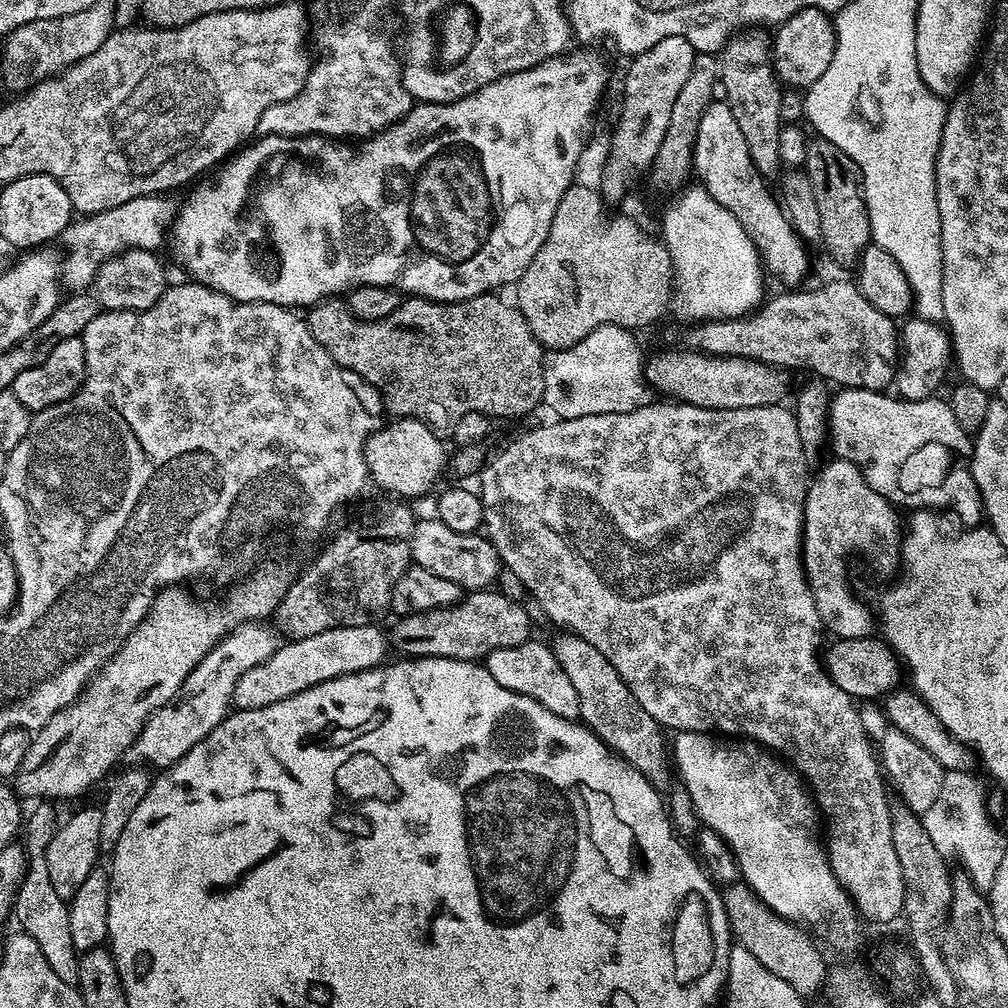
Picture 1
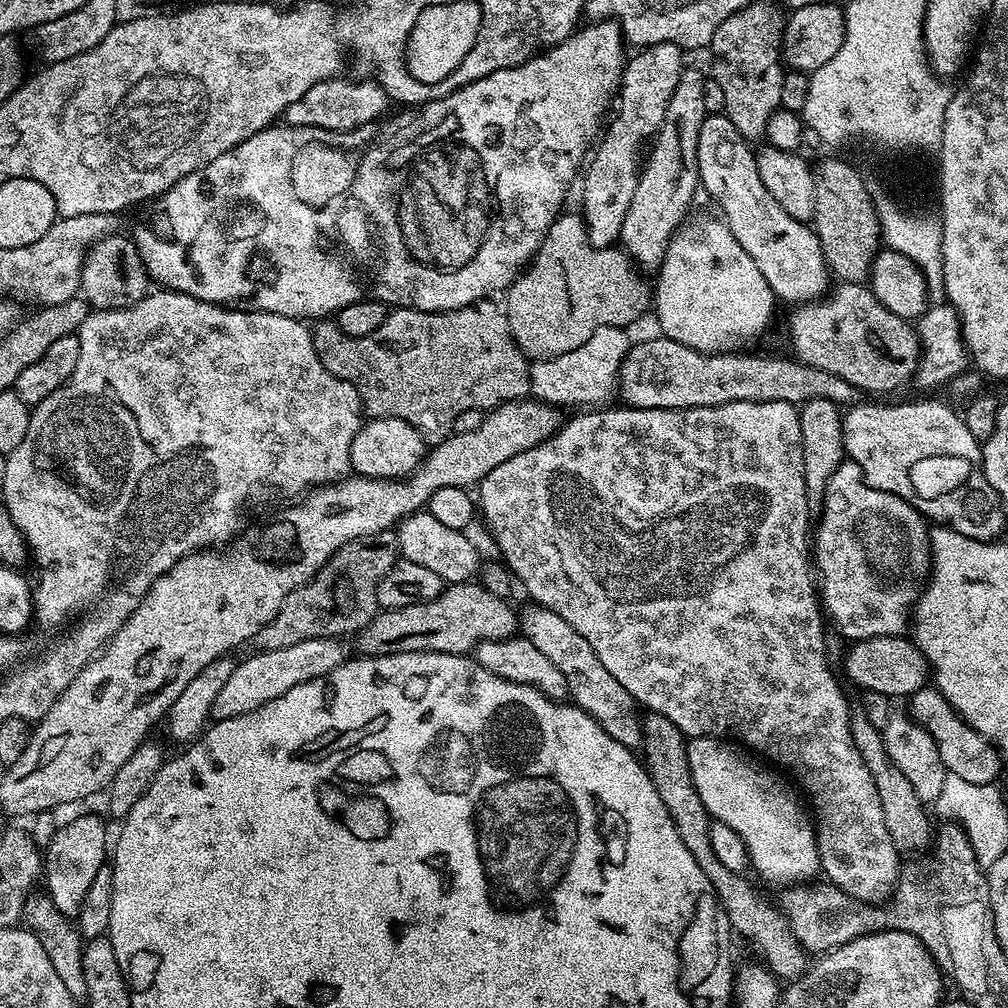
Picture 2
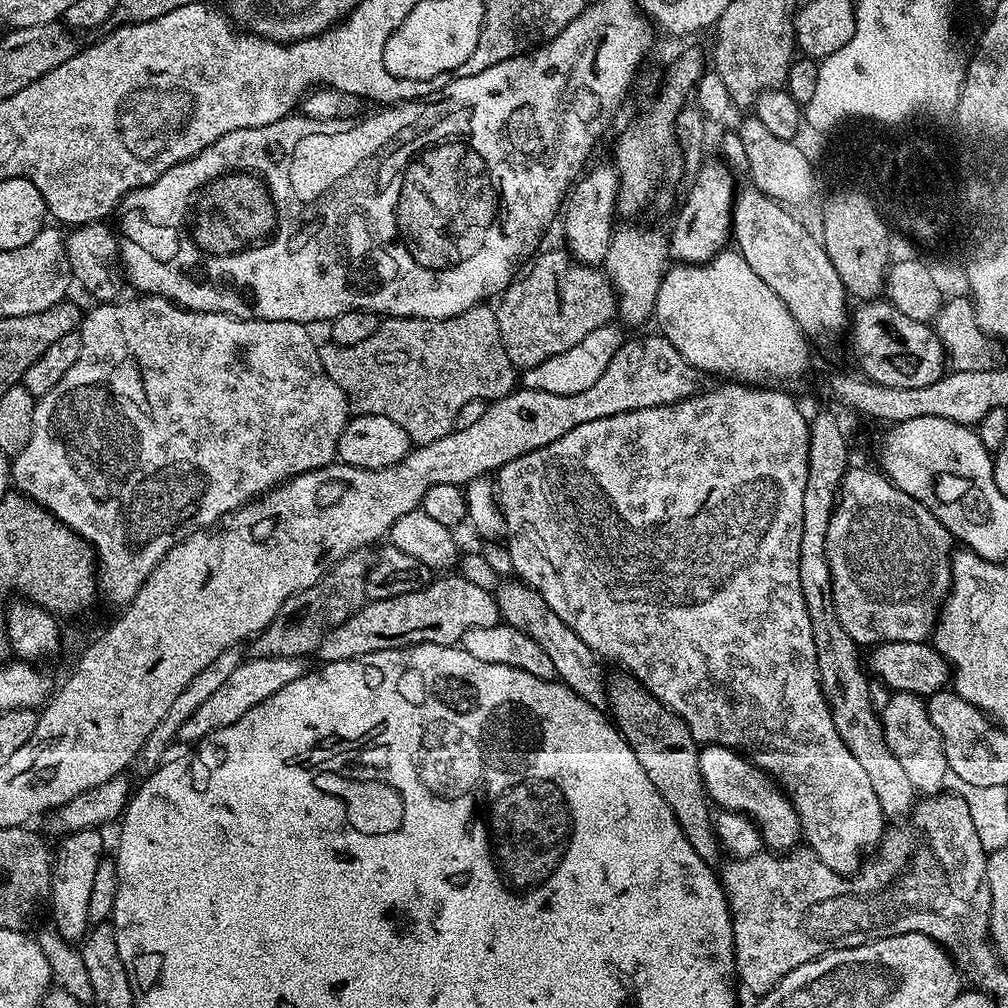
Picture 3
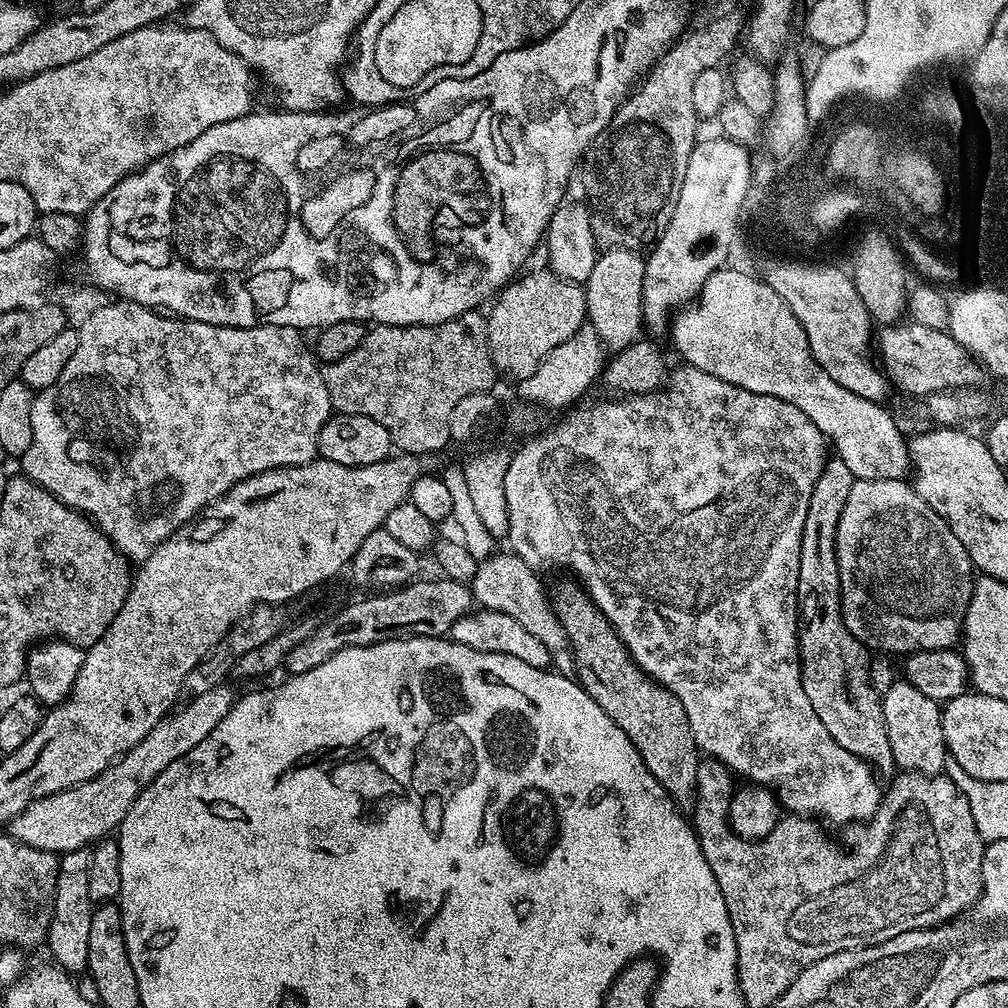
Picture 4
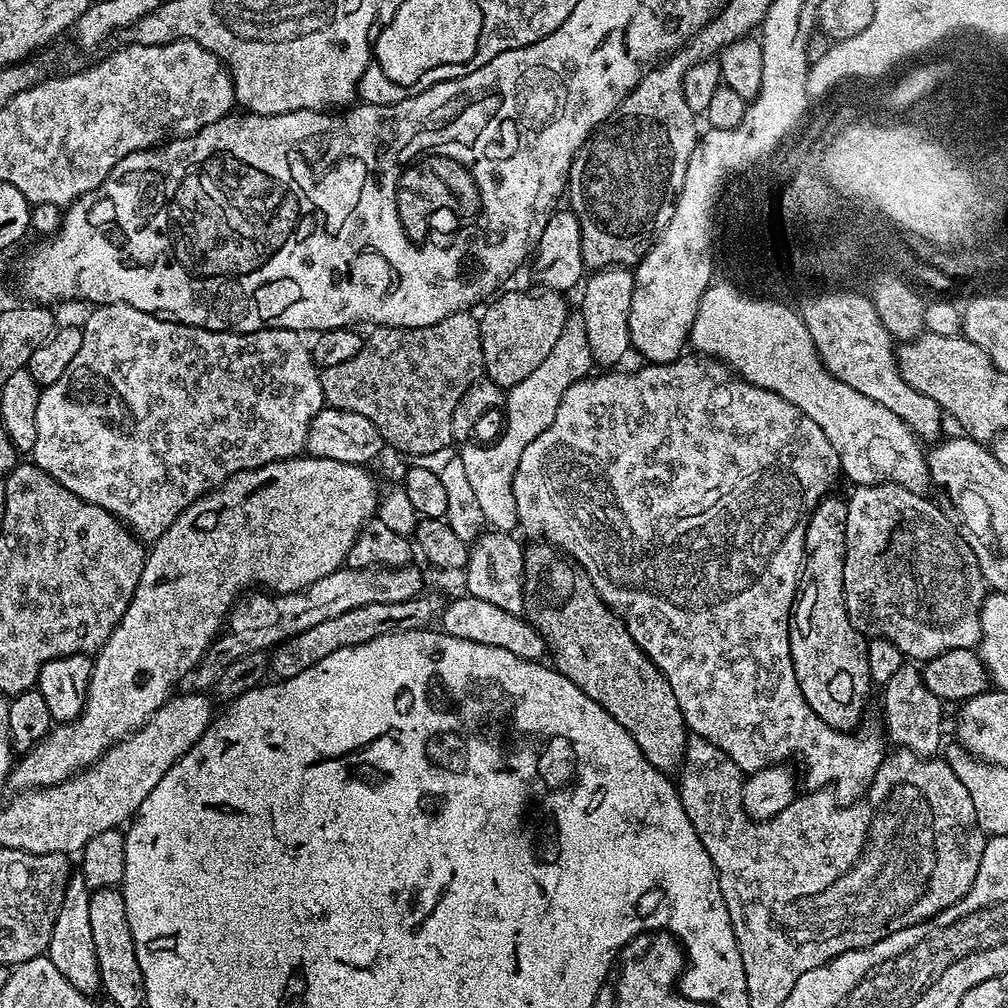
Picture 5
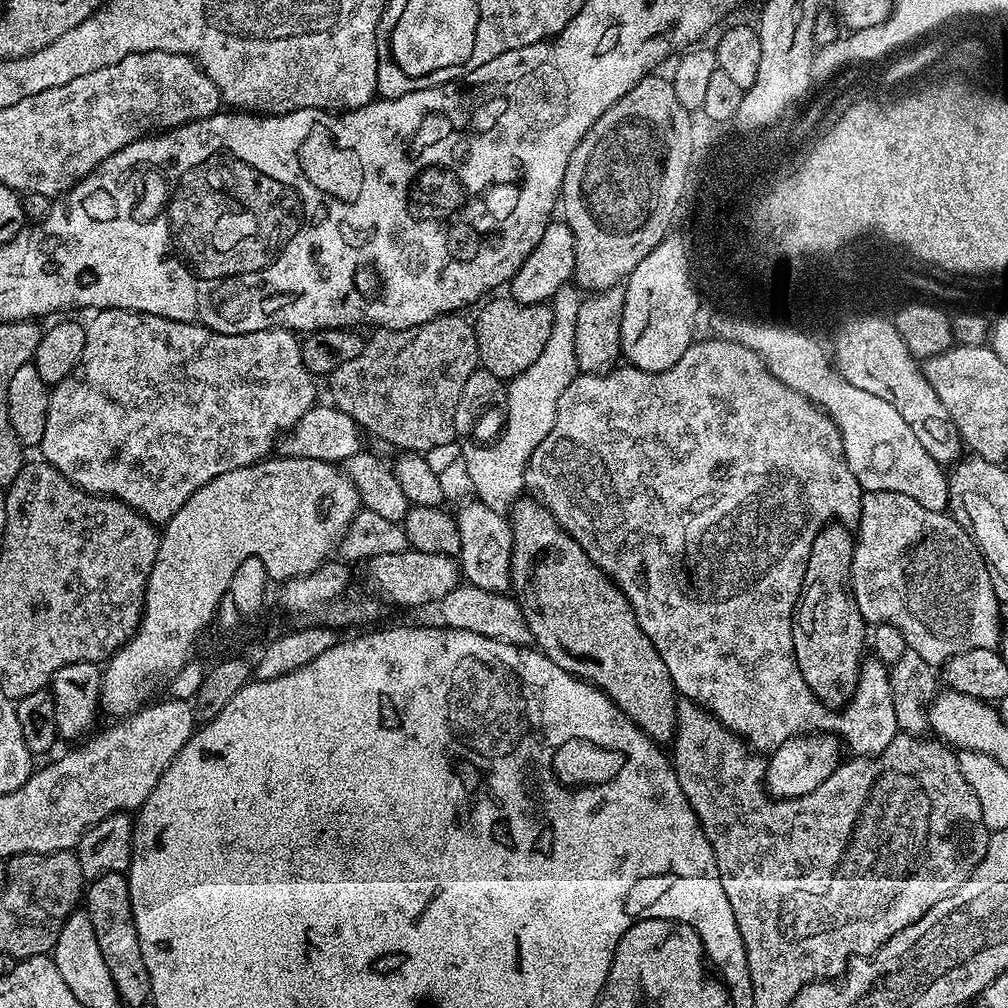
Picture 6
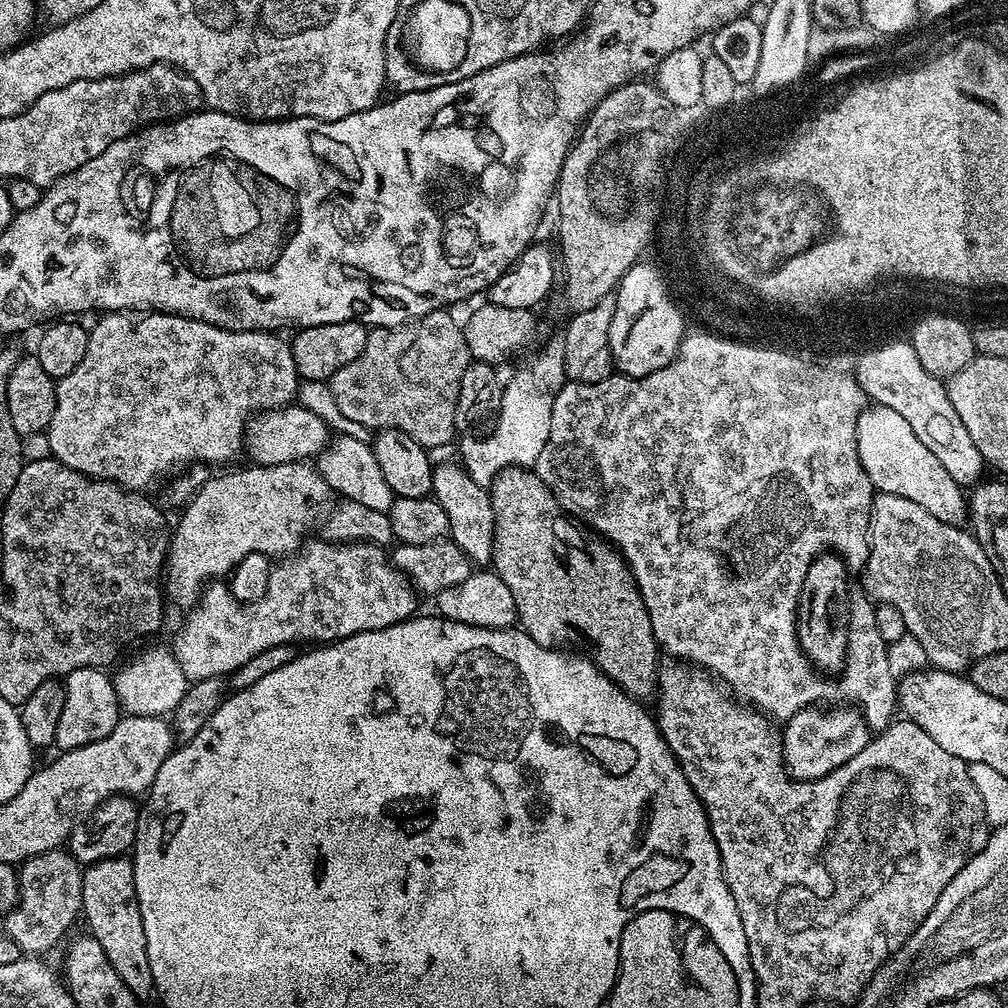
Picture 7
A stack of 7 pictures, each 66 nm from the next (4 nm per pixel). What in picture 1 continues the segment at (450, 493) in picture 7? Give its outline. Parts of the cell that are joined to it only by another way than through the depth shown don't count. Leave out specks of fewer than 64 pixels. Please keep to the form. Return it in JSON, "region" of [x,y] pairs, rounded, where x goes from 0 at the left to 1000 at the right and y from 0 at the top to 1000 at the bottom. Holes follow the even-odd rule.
{"region":[[[563,625],[557,626],[557,628],[557,631],[546,635],[546,642],[550,653],[554,653],[558,665],[562,665],[565,677],[569,680],[569,686],[573,688],[575,711],[578,717],[604,744],[618,752],[625,760],[629,760],[629,764],[637,767],[649,781],[656,784],[662,783],[664,781],[663,766],[665,770],[665,746],[661,741],[661,734],[659,738],[660,727],[653,721],[651,714],[645,712],[645,708],[641,708],[641,704],[637,704],[633,692],[629,692],[629,688],[625,688],[625,681],[621,681],[621,677],[617,677],[613,665],[609,665],[609,661],[605,661],[605,657],[601,657],[601,653],[597,653],[597,649],[593,649],[593,645],[589,645],[589,641],[585,641],[585,637],[567,630]]]}

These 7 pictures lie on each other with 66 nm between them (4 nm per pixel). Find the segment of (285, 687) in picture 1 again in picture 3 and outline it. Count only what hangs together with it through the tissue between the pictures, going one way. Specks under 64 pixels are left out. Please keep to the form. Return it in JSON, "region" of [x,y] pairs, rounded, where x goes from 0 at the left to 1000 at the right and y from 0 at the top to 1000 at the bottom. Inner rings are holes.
{"region":[[[254,651],[249,654],[239,657],[232,665],[232,669],[228,669],[228,673],[224,673],[224,677],[220,677],[220,681],[216,681],[216,685],[212,685],[212,688],[208,688],[208,692],[204,692],[200,700],[196,700],[196,704],[192,704],[192,708],[188,708],[185,716],[181,716],[177,729],[179,734],[183,733],[187,740],[190,740],[212,724],[236,716],[236,712],[244,708],[244,704],[256,700],[256,696],[264,696],[264,692],[276,688],[280,681],[288,681],[288,677],[301,671],[304,666],[303,656],[296,651],[276,653]]]}

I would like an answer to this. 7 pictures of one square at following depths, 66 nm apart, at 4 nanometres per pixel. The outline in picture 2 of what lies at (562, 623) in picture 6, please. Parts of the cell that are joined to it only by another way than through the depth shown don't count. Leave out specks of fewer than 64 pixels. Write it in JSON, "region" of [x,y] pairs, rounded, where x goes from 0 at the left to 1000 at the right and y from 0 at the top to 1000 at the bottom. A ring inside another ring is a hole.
{"region":[[[650,708],[640,709],[637,717],[639,719],[637,754],[647,769],[649,784],[653,784],[657,800],[661,800],[661,805],[665,807],[669,823],[673,823],[673,831],[677,831],[681,843],[685,843],[688,855],[696,859],[696,867],[703,872],[708,881],[727,926],[746,935],[751,946],[755,948],[753,951],[767,968],[778,974],[791,972],[802,963],[804,948],[791,934],[782,913],[767,896],[765,898],[756,891],[737,866],[721,862],[708,847],[708,839],[704,836],[704,819],[707,813],[702,809],[700,800],[696,800],[692,784],[688,784],[688,772],[685,768],[683,755],[683,734],[679,727],[673,724],[673,720],[669,720],[669,716],[665,716],[665,712],[657,712]]]}

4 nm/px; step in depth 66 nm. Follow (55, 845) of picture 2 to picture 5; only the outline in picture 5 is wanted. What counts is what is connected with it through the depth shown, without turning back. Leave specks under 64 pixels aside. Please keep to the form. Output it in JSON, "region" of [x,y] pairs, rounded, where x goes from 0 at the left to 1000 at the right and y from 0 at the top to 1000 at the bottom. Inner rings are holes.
{"region":[[[78,867],[70,870],[64,884],[46,947],[50,954],[54,954],[54,958],[58,958],[62,970],[65,970],[73,982],[88,990],[100,983],[97,946],[93,946],[93,930],[89,928],[89,882]]]}

